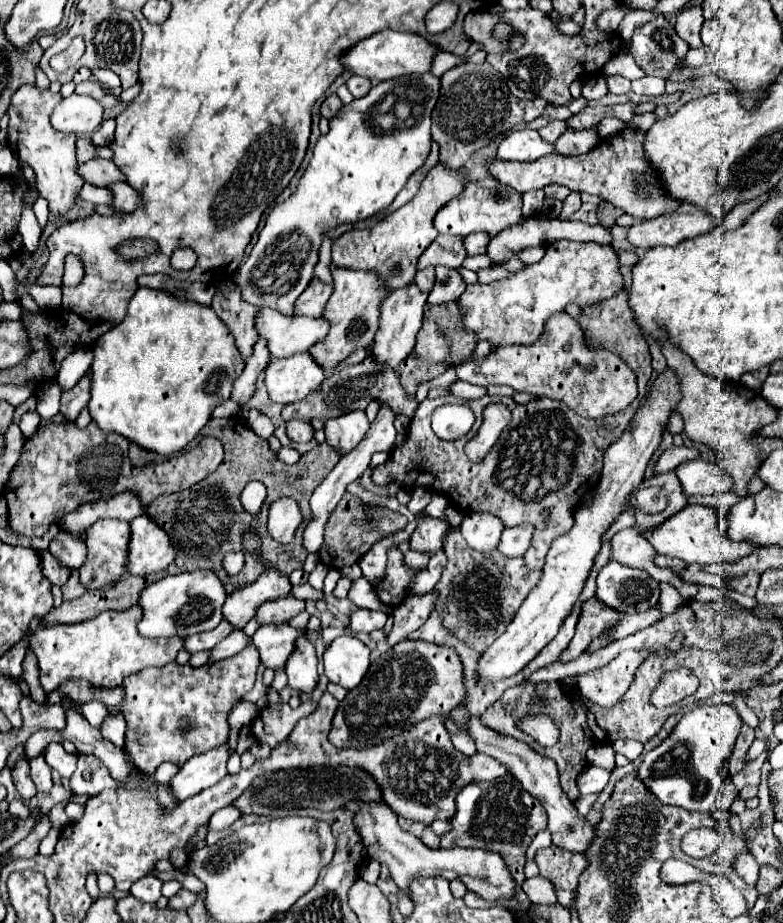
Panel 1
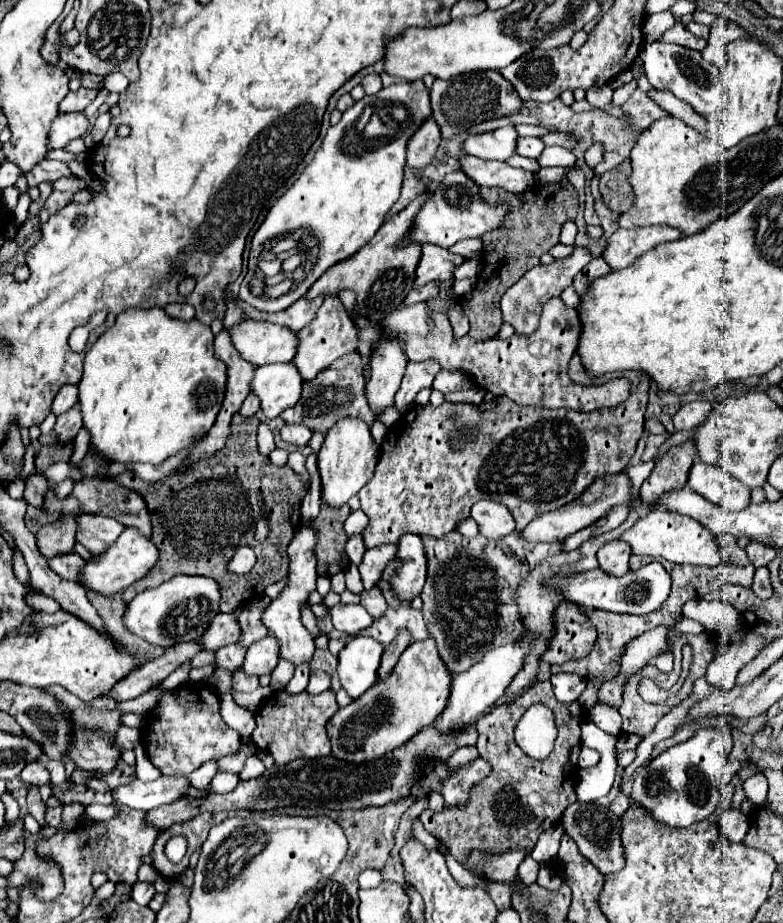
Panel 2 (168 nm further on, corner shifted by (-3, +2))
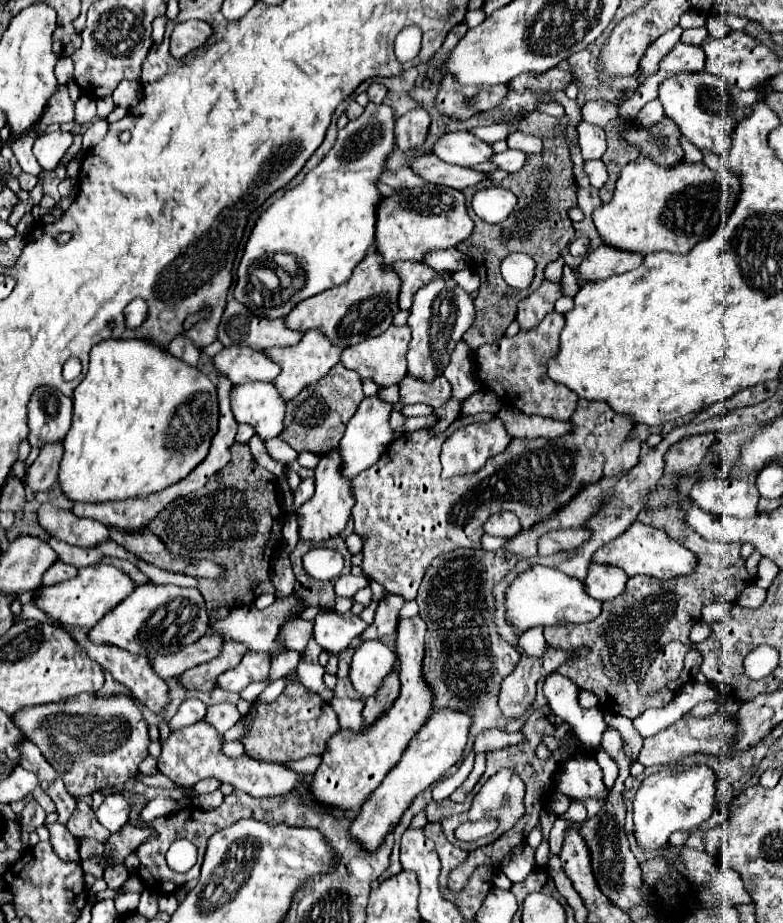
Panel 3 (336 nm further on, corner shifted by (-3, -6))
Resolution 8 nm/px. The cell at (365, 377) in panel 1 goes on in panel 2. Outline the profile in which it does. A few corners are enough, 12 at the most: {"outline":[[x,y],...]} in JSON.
{"outline":[[359,353],[305,381],[285,423],[327,433],[343,417],[371,425]]}

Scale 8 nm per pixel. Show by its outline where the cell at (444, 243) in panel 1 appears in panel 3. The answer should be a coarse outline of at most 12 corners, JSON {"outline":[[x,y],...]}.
{"outline":[[395,261],[401,279],[399,309],[407,311],[419,287],[437,271],[419,261]]}

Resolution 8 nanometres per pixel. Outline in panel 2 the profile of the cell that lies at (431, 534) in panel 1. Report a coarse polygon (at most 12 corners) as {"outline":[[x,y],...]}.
{"outline":[[403,535],[391,585],[409,605],[427,579],[423,539]]}

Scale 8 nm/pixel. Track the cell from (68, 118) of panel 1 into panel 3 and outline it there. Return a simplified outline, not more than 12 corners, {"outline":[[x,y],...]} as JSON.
{"outline":[[45,133],[35,139],[33,155],[53,171],[71,143],[71,133]]}

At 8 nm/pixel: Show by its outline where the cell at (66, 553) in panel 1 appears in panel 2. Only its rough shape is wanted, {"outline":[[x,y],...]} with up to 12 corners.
{"outline":[[79,553],[49,559],[49,567],[67,581],[77,581],[85,559]]}

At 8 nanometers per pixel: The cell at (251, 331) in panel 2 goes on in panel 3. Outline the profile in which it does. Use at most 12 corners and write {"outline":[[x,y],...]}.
{"outline":[[225,347],[213,369],[233,385],[273,381],[277,363],[249,347]]}

